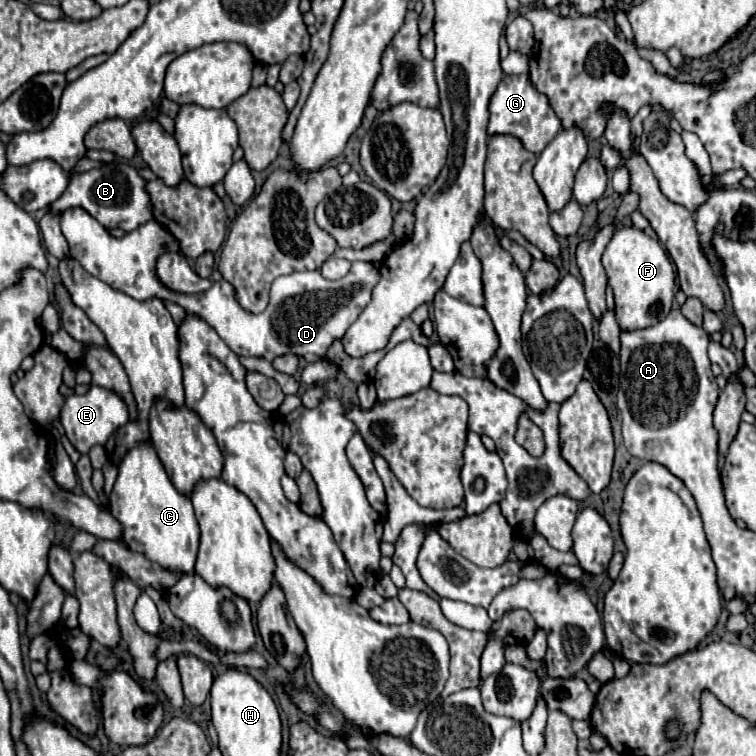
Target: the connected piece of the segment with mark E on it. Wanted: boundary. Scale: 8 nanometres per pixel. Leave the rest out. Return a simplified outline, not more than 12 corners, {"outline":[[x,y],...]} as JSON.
{"outline":[[112,389],[70,395],[60,421],[80,453],[130,419]]}

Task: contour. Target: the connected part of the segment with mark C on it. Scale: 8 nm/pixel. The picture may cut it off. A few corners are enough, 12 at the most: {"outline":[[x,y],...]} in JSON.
{"outline":[[148,439],[110,493],[130,551],[192,573],[200,529]]}

